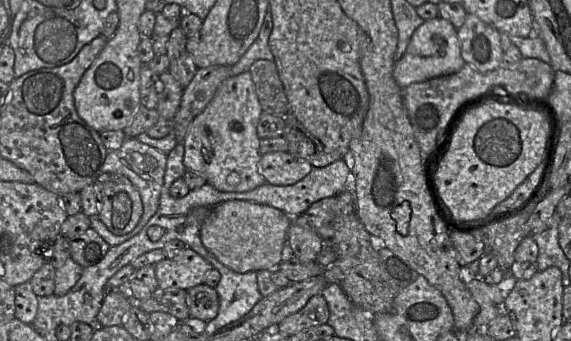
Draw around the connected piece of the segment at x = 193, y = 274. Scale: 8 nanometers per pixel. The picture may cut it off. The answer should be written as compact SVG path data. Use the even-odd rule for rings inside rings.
M191 248L155 264L157 286L162 290L189 290L204 283L213 266Z

